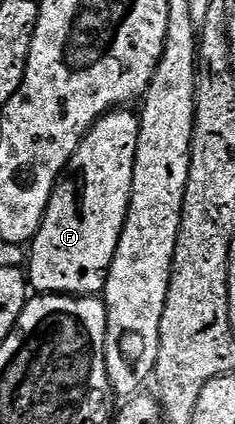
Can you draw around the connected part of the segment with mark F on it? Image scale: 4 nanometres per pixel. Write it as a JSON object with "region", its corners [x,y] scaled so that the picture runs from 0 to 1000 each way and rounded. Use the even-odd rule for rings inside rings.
{"region":[[[557,257],[460,262],[353,321],[302,382],[285,389],[277,410],[238,432],[209,465],[209,483],[183,505],[166,547],[123,575],[123,667],[153,689],[306,700],[404,700],[434,689],[438,675],[455,667],[481,597],[498,597],[498,568],[515,559],[515,540],[532,531],[549,493],[587,330],[591,274],[570,259],[557,264]]]}

